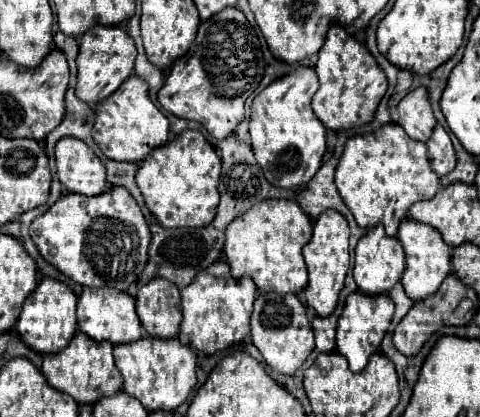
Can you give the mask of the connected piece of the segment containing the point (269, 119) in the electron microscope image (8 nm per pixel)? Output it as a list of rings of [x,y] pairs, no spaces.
[[[296,67],[288,75],[272,81],[252,101],[250,137],[258,165],[266,179],[278,187],[302,187],[322,165],[326,151],[326,127],[314,115],[310,101],[318,89],[316,71],[312,67]]]

